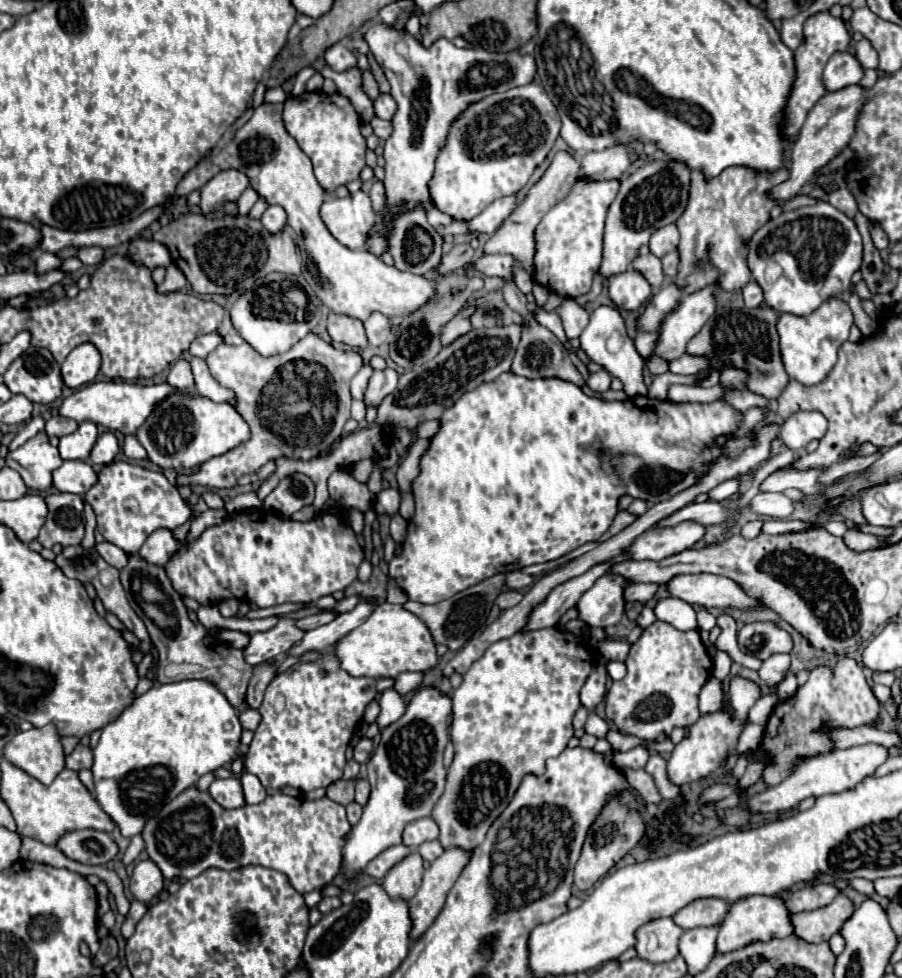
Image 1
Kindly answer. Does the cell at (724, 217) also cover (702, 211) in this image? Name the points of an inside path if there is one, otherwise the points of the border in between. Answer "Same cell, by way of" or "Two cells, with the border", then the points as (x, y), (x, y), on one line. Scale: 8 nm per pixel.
Same cell, by way of (710, 220)

